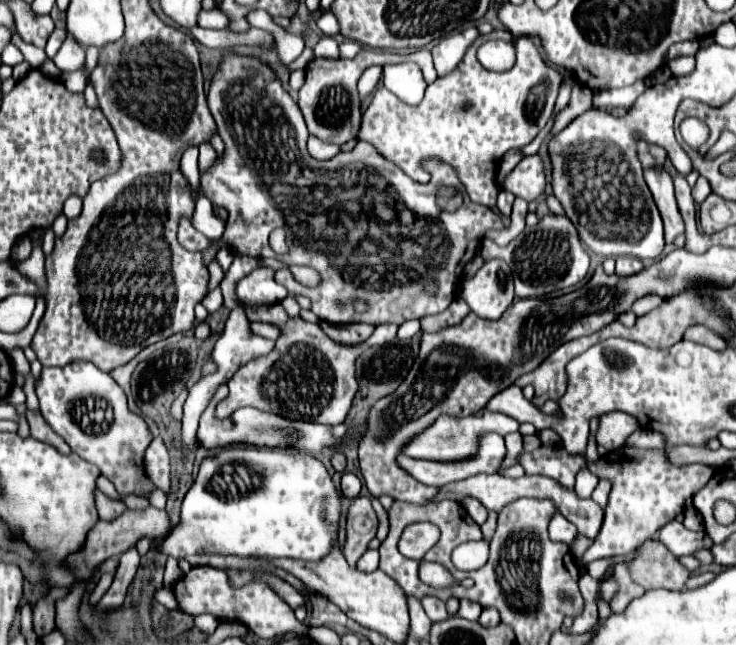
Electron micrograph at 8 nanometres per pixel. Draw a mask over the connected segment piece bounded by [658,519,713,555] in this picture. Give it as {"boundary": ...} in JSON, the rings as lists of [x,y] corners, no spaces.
{"boundary":[[[670,521],[666,527],[660,529],[658,539],[668,547],[674,555],[692,555],[698,549],[710,549],[713,542],[706,533],[688,531],[680,521]]]}

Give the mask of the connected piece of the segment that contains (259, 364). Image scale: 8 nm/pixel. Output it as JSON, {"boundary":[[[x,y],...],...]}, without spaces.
{"boundary":[[[272,305],[270,309],[246,309],[246,315],[250,321],[276,323],[284,333],[276,341],[274,351],[248,361],[234,373],[234,377],[228,381],[230,395],[216,407],[218,417],[230,417],[230,413],[248,405],[272,413],[282,413],[290,419],[304,419],[324,425],[344,423],[352,399],[358,391],[356,359],[366,349],[392,341],[398,329],[396,323],[382,323],[366,341],[358,345],[342,345],[330,339],[320,325],[306,323],[300,317],[290,319],[282,305]]]}

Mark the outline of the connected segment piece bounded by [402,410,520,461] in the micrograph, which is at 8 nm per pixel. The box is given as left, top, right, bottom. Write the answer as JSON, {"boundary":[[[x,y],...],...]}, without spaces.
{"boundary":[[[486,410],[483,414],[478,413],[468,415],[468,417],[452,417],[452,415],[440,415],[430,427],[426,427],[424,431],[416,433],[404,447],[402,453],[408,457],[416,457],[416,459],[432,459],[432,461],[454,461],[458,457],[470,457],[470,453],[474,453],[474,445],[478,441],[478,433],[486,433],[486,431],[496,431],[500,435],[506,433],[514,433],[518,431],[520,423],[516,419],[512,419],[510,415],[504,413],[494,413]]]}

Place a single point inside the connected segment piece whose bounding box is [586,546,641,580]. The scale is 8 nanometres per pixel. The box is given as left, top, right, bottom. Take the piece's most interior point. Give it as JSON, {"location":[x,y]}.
{"location":[596,569]}

